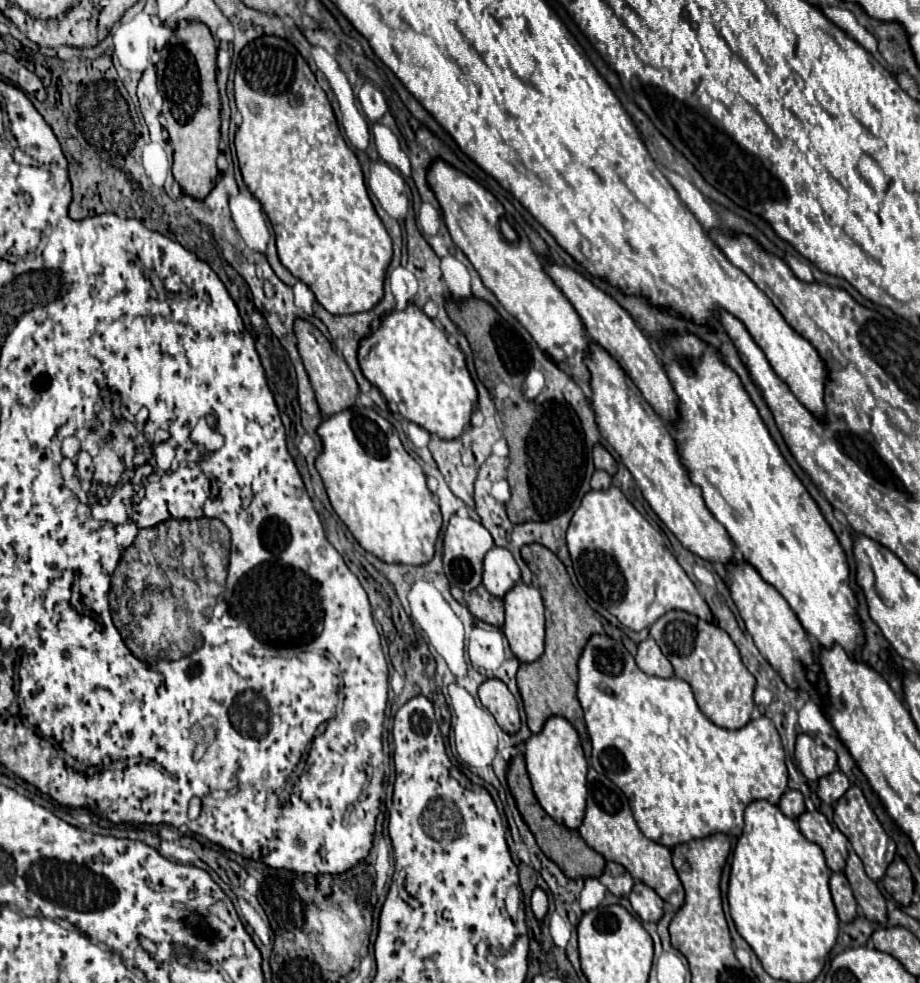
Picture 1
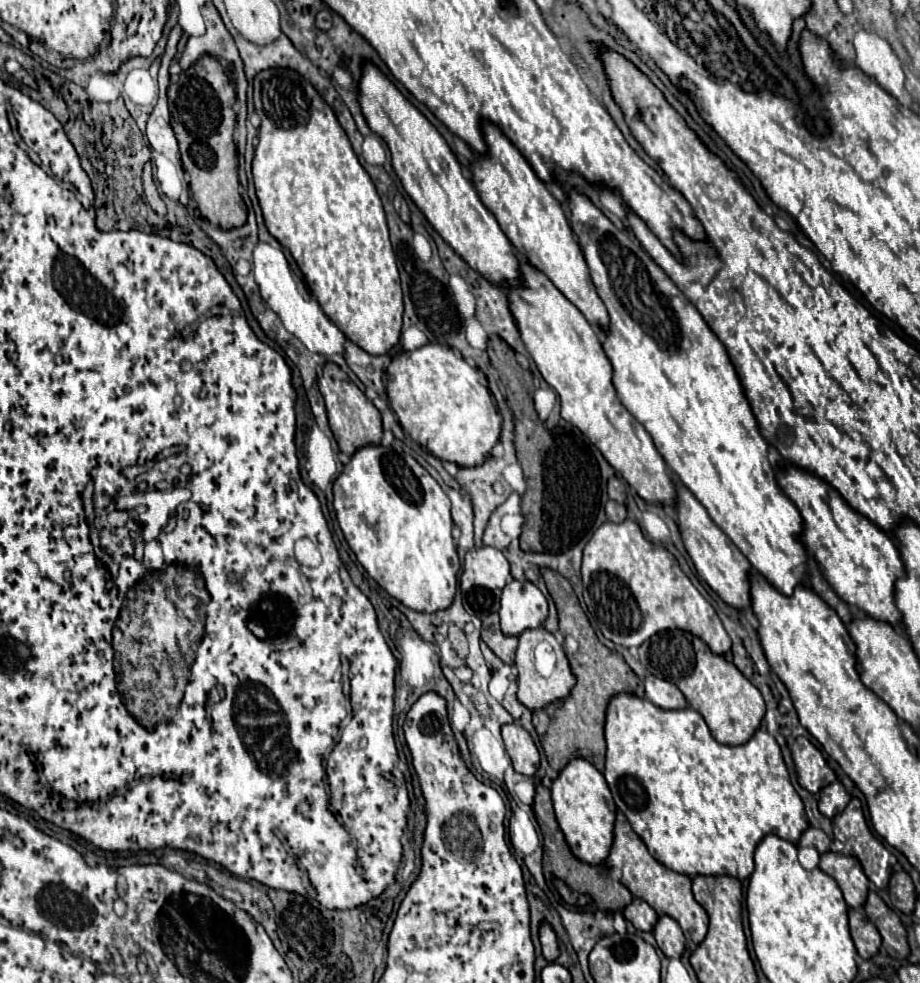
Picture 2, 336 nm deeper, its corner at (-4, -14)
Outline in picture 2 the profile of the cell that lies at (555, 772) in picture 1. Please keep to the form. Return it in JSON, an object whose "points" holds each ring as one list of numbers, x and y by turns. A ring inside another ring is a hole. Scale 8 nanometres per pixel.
{"points":[[572,758,552,782,552,806,572,854,588,864,602,864,612,846,616,806,604,776,584,758]]}

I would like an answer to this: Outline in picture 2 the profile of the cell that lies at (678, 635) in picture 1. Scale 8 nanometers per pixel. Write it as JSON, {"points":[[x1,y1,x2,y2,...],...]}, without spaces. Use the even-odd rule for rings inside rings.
{"points":[[664,630,640,646,640,664,658,678,676,684,688,704,702,714,712,736,728,746,746,744,760,726,766,704,760,690,724,656,714,654,704,640,684,630]]}

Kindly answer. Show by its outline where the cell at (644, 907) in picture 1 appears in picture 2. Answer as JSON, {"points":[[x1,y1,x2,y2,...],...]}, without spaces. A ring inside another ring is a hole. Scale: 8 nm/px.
{"points":[[658,916,658,922,654,926,654,936,660,946,660,950,668,958,680,958,684,952,684,934,678,926,678,922,670,916]]}

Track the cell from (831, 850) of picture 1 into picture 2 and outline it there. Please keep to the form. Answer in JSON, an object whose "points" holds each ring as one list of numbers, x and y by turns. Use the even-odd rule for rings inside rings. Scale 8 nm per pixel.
{"points":[[824,852,820,854,820,870,830,874,850,908,860,908,866,900,868,892,868,878,854,856,844,856,840,852]]}

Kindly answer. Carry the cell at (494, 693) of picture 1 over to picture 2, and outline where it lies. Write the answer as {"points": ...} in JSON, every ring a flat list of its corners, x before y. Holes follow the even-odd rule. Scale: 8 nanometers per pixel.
{"points":[[512,722,502,726,502,738,506,744,506,752,512,758,514,770,532,776,540,766,540,754,532,736,520,724]]}

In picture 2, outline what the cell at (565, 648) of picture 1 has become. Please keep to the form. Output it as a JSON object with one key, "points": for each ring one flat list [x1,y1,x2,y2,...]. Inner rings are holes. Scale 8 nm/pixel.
{"points":[[540,568,540,574,542,574,546,588,558,610,558,624,560,624,560,632,564,636,564,650,566,650,572,674,576,676,576,686,572,688,568,698,534,710,532,722,538,732,544,754,548,758,548,764,556,772,562,770,566,766,566,762,572,758,584,758,602,772,604,754,606,754,606,742,604,742,606,704,608,704,610,696,614,696,618,692,630,692,636,696,644,696,644,684,618,652,608,650,598,640,596,632,592,630,586,614,582,612,582,608,578,604,578,598,574,594,570,582,562,574,558,574,550,568]]}

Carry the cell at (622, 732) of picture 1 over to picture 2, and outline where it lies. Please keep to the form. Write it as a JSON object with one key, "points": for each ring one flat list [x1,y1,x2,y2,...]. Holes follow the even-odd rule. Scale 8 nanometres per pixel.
{"points":[[620,692,616,696,610,698,608,702,608,708,606,708,606,726,604,726,604,734,606,734,606,744,608,744,608,752,606,752,606,766,604,766,604,778,610,786,610,792,614,796,614,802,616,806,626,814,628,822,632,824,634,832,642,838,642,842,646,844,648,852,660,862,664,864,666,868,674,870,674,872,680,872,680,874,686,874,686,876,698,876,698,874,712,874,712,876,718,876,718,874,728,874,728,876,734,876,738,880,744,880,744,878,750,878,750,874,754,872,754,860,752,860,752,854,754,854,754,848,756,844,766,836,766,834,776,834,784,840,790,840,790,842,798,842,798,834,802,834,802,830,806,830,808,822,804,820,804,804,798,796,798,792,794,790,792,782,790,782,790,774,788,774,788,768,784,764,784,758,782,758,782,752,780,752,780,746,778,742,774,740,774,736,768,734,766,726,760,726,756,730,756,734,742,746,726,746,726,744,720,744,712,738,704,718,694,710,694,708,682,708,682,710,662,710,658,706,654,706,652,702,648,702,646,698,638,698,634,694,628,694,628,692]]}

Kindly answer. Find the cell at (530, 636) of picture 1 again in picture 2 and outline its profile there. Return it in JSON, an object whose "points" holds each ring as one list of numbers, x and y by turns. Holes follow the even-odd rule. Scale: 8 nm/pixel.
{"points":[[528,628,528,630,524,630,524,632,520,634,518,640,520,640,518,650,516,650,518,700,520,700,526,708,536,710,536,708,542,708,542,706,546,706,546,704,550,704,550,702,554,702,554,700,564,698,566,694,570,694,570,690,572,690,572,686,574,686,574,674,572,674,572,670,570,670,570,666,568,666,568,660,566,660,564,652,562,652,562,646,560,646,560,642,554,638,554,634,548,632,546,628],[542,640,550,642,550,644,554,646,556,654,558,654,556,670,554,670,552,676,548,676,548,678,544,678,542,674,538,674,538,670,536,670,536,666,534,666,534,648,536,648,536,644,542,642]]}

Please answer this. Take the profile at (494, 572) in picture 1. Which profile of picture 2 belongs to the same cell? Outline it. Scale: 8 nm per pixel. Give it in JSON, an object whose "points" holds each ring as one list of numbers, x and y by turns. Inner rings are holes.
{"points":[[510,580,500,596,500,626,504,634,520,636,526,628,538,628,548,614,544,594,530,580]]}

